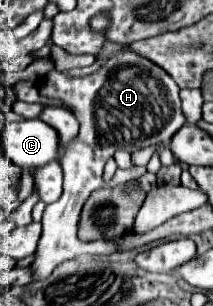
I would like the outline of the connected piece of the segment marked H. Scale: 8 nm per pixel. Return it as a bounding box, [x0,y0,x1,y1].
[30,41,186,281]

